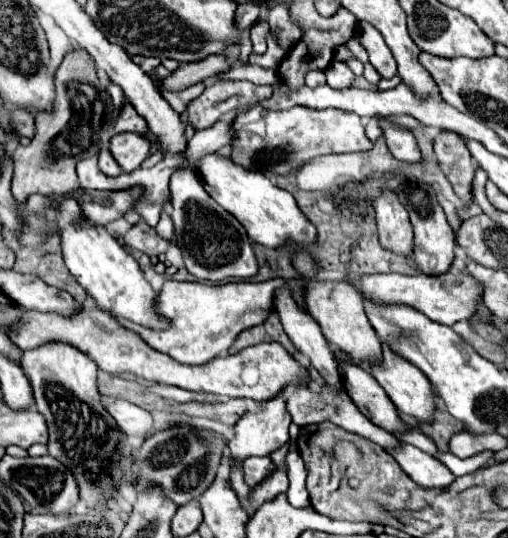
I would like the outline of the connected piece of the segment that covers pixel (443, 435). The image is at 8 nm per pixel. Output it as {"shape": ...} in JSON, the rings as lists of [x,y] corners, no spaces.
{"shape":[[[438,408],[436,416],[434,416],[434,422],[432,424],[418,424],[418,428],[434,440],[439,452],[447,452],[449,451],[450,438],[454,434],[462,432],[464,424],[454,420],[454,416],[450,416],[444,408]]]}

